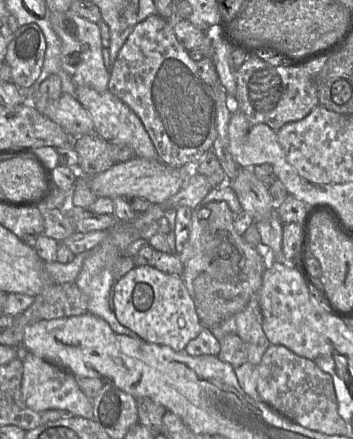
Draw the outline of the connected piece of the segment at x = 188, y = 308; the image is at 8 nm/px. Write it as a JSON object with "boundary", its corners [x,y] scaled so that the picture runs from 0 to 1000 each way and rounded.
{"boundary":[[[433,606],[382,608],[326,645],[323,713],[334,733],[385,759],[397,772],[476,788],[496,802],[524,802],[533,781],[558,770],[578,749],[516,629],[462,622]]]}

